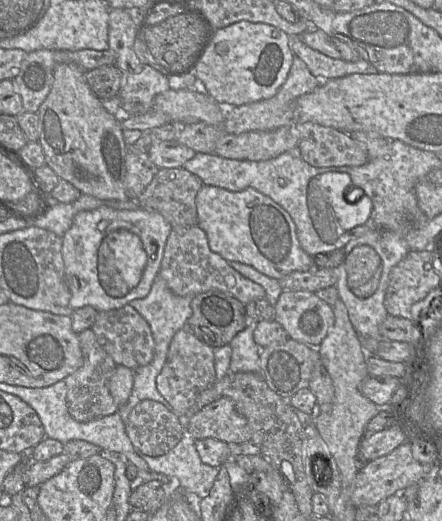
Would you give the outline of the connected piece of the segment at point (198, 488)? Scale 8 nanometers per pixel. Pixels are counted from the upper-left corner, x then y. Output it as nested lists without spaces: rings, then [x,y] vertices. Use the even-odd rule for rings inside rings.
[[[186,428],[178,444],[162,456],[151,457],[135,450],[152,471],[167,477],[176,477],[183,491],[196,494],[202,499],[209,495],[219,468],[201,461],[195,441]]]

